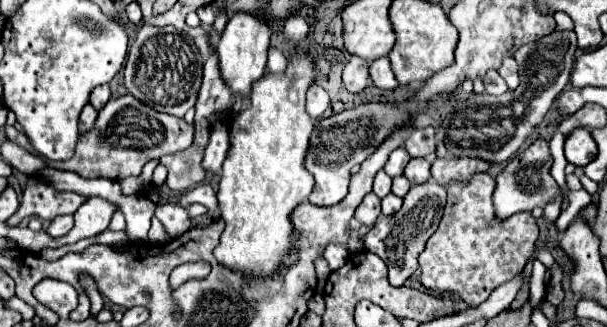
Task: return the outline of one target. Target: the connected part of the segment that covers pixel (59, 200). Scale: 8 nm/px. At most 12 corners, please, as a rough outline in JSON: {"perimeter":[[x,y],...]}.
{"perimeter":[[29,178],[17,214],[73,214],[85,198],[57,192],[39,178]]}

